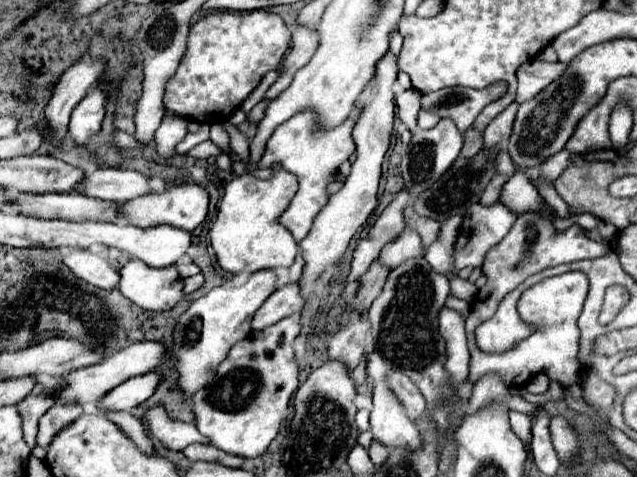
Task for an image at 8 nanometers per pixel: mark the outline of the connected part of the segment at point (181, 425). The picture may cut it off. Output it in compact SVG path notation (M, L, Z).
M162 406L148 408L144 412L144 420L152 436L160 440L168 450L184 450L188 444L194 444L194 442L208 444L208 438L202 436L194 424L172 420Z

